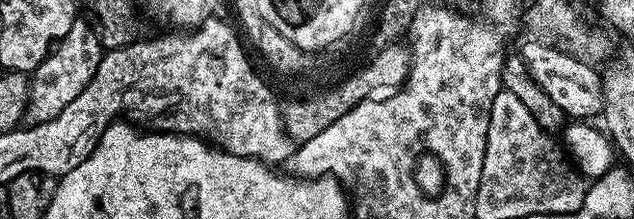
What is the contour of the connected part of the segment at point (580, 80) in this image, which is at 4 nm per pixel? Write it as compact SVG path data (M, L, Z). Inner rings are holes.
M539 38L531 39L526 41L521 48L518 48L518 55L524 60L530 78L534 78L534 82L538 82L538 86L542 86L544 93L563 110L565 117L572 119L573 116L573 121L576 122L584 122L589 118L599 117L604 110L604 82L601 73L593 65L582 62L565 52L559 52L552 44Z

